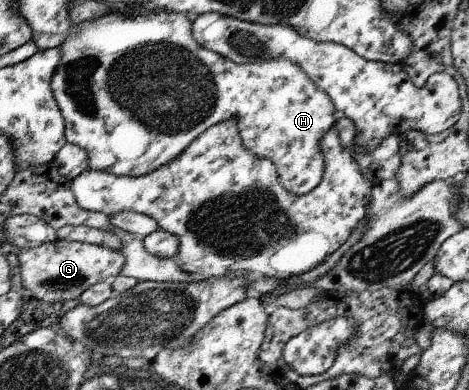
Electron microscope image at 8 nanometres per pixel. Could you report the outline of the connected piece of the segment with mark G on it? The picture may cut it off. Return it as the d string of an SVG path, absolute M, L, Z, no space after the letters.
M57 238L33 248L19 249L16 258L20 284L27 291L27 296L43 302L77 299L92 284L114 279L125 262L119 250Z

